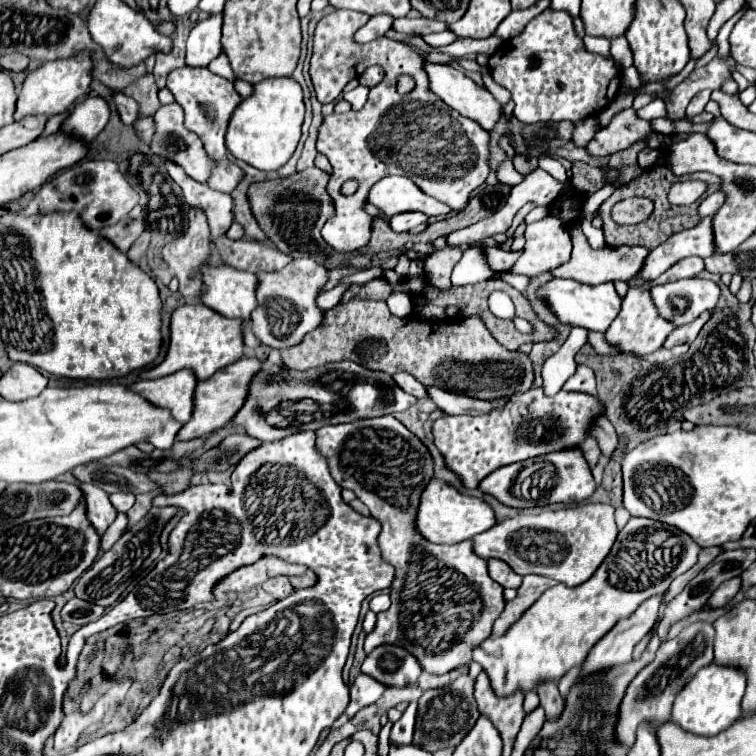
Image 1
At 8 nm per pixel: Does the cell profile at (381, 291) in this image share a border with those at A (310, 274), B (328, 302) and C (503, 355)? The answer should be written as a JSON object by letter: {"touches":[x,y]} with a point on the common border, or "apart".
{"A":"apart","B":{"touches":[344,292]},"C":{"touches":[363,297]}}

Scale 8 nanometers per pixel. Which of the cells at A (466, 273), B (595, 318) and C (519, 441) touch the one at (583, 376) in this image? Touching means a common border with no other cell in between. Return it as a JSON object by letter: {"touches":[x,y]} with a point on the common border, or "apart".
{"A":"apart","B":"apart","C":{"touches":[579,392]}}

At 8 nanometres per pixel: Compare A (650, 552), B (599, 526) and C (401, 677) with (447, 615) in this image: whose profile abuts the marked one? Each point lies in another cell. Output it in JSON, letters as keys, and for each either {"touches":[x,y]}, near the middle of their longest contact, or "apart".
{"A":{"touches":[476,645]},"B":{"touches":[475,552]},"C":{"touches":[404,649]}}

